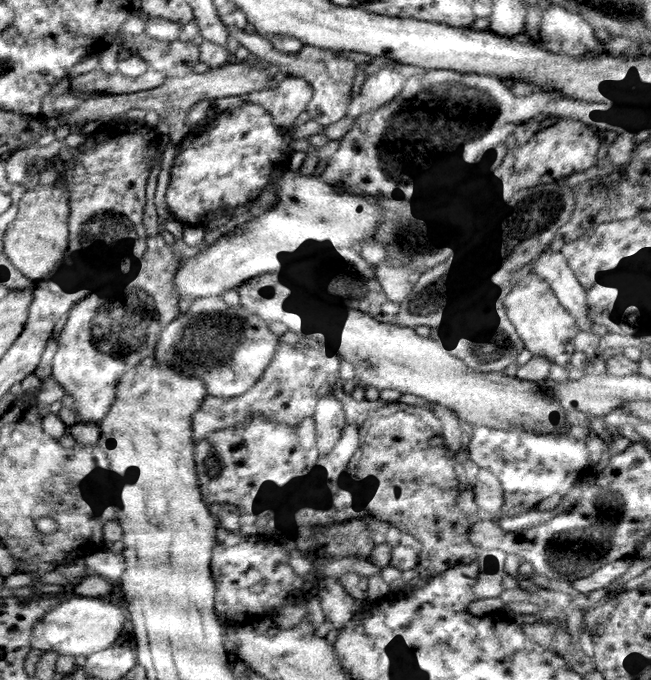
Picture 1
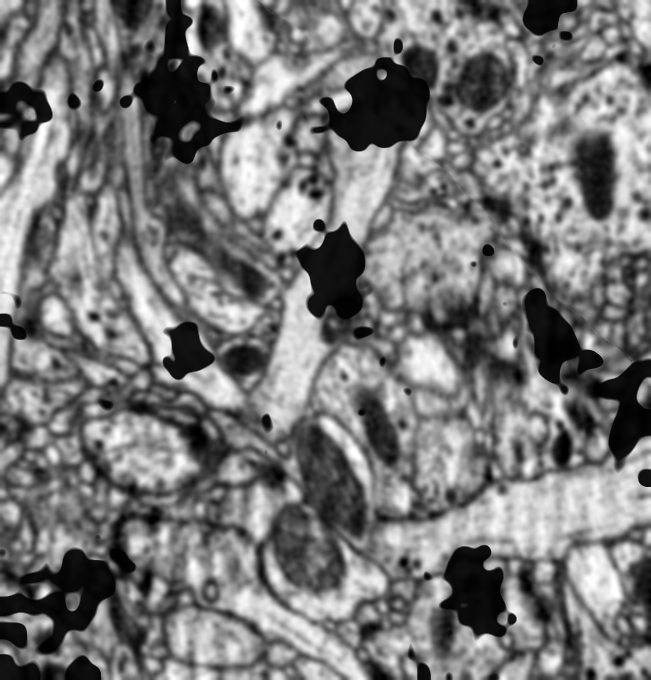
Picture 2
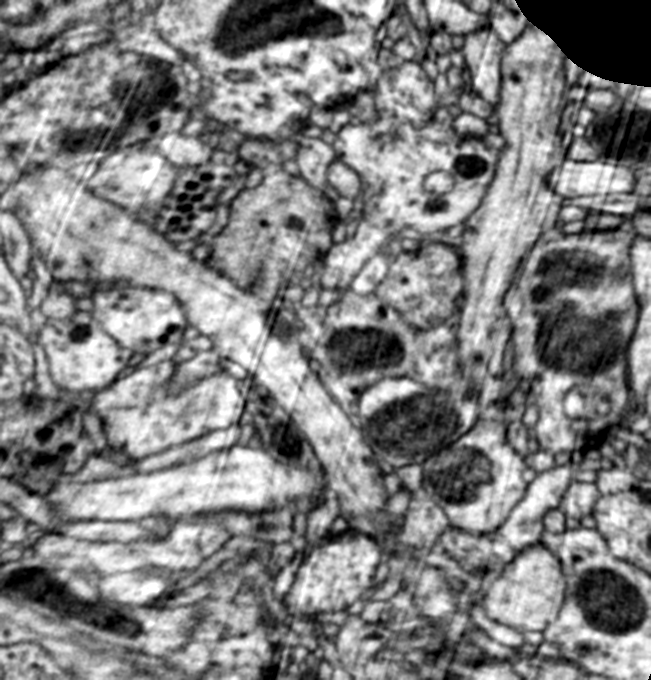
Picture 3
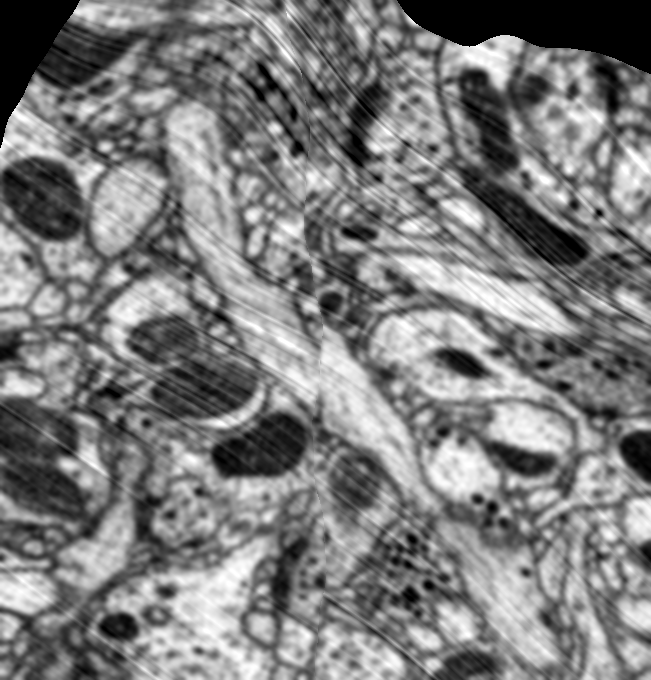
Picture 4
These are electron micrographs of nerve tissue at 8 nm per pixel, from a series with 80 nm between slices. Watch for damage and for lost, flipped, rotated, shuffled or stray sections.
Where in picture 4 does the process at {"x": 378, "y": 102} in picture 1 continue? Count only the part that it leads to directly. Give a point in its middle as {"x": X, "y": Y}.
{"x": 468, "y": 215}

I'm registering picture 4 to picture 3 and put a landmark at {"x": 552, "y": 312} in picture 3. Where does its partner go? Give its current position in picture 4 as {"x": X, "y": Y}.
{"x": 63, "y": 455}

